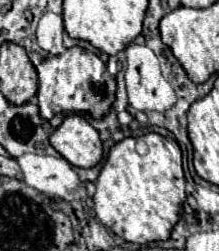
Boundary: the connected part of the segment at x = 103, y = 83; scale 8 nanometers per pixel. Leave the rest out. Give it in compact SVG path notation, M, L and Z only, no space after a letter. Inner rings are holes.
M69 47L65 53L57 57L47 57L35 65L38 75L37 99L39 99L39 113L45 119L51 119L57 113L83 113L91 119L103 119L109 115L117 85L115 79L107 73L105 63L93 53L83 47Z

